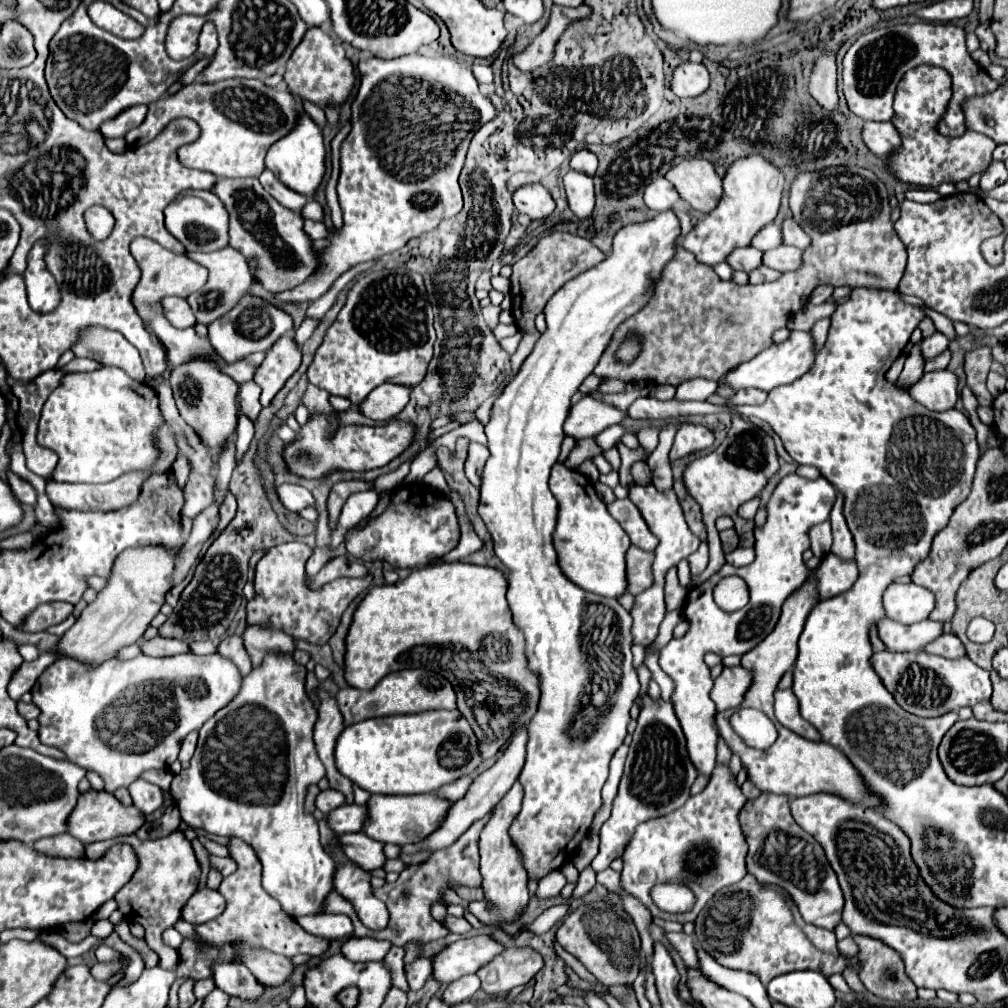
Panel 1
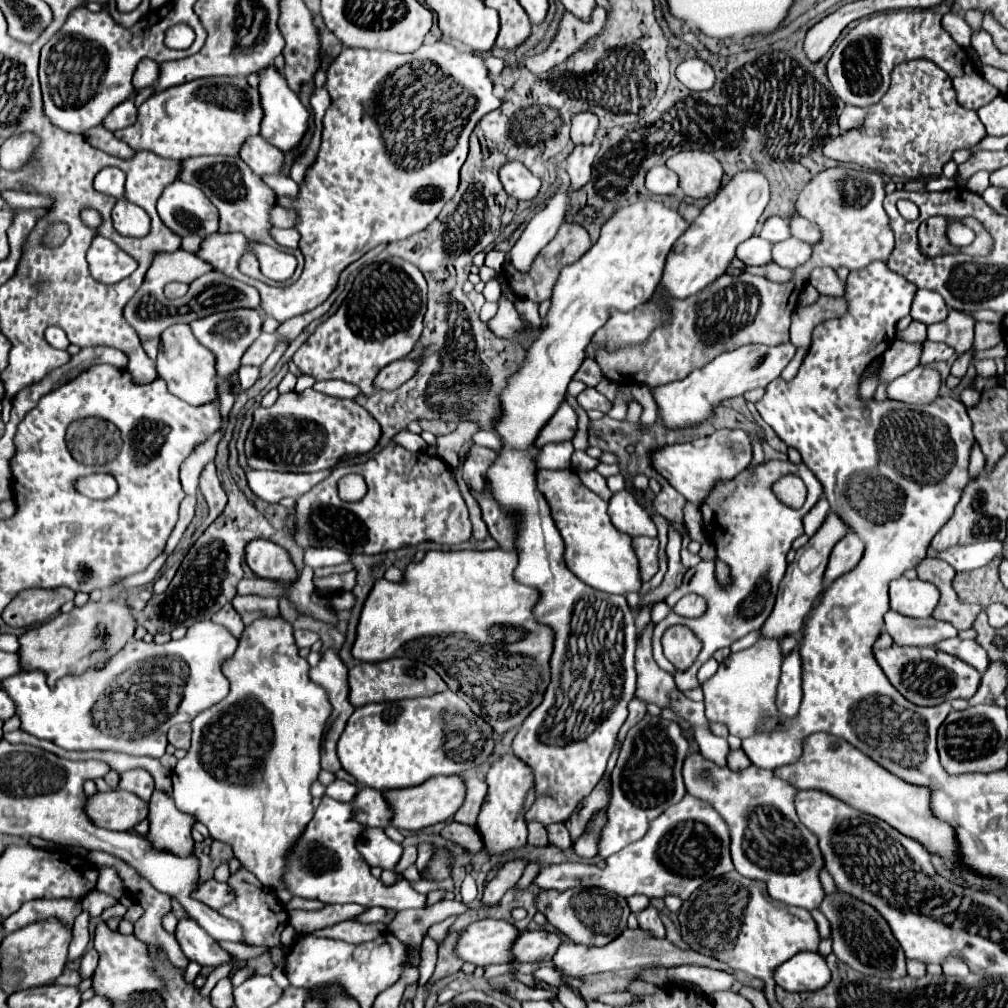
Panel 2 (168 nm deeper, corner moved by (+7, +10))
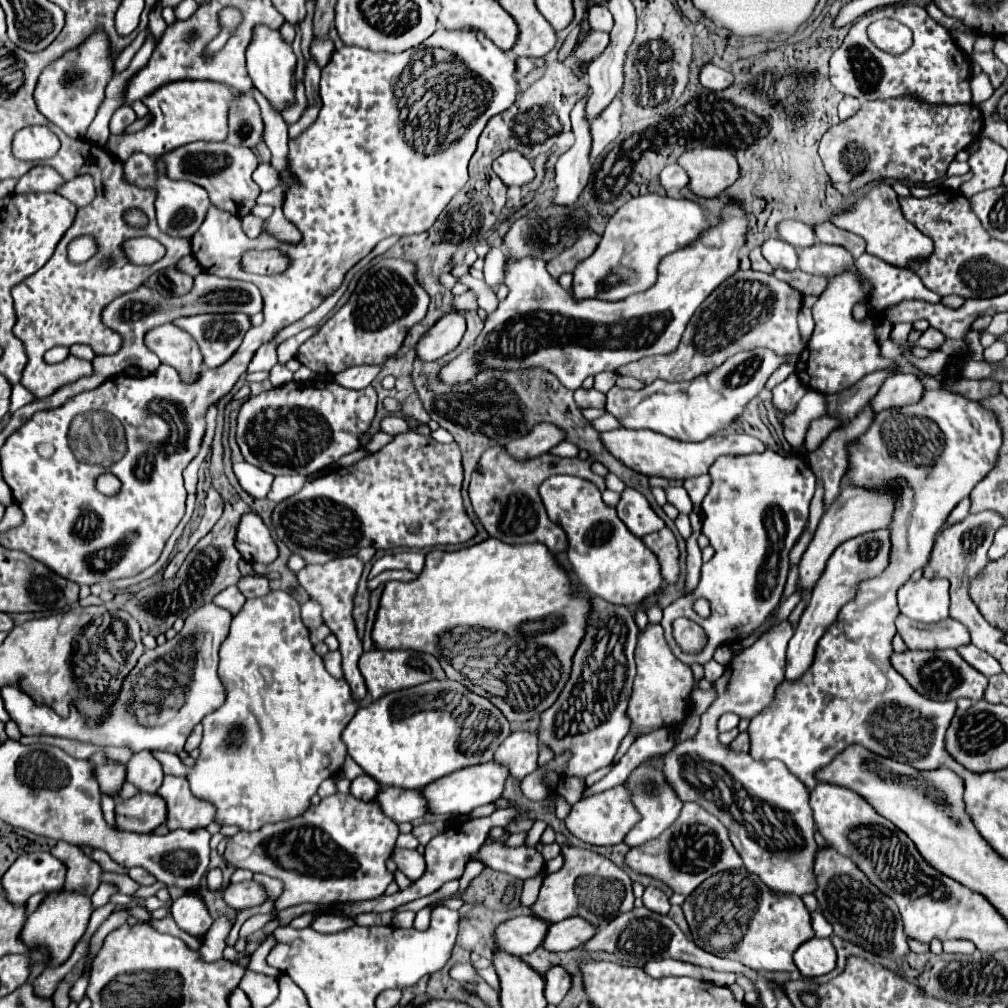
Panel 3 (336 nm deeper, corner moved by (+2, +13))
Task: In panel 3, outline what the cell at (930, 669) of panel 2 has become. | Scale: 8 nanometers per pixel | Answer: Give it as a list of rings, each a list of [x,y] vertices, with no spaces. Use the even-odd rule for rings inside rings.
[[[944,649],[944,651],[904,651],[892,655],[894,669],[924,697],[934,701],[948,701],[948,699],[960,699],[968,697],[972,701],[980,701],[984,697],[988,679],[970,667],[956,649]]]

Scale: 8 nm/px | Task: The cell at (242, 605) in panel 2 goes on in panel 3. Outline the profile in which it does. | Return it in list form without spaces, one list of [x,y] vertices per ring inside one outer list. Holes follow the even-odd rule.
[[[246,575],[238,581],[238,589],[244,593],[246,599],[254,599],[254,597],[262,597],[270,591],[268,587],[268,579],[262,575]]]

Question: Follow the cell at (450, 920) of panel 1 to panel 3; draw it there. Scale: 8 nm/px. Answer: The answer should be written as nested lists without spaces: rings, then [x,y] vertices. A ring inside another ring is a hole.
[[[334,793],[324,797],[318,805],[310,805],[302,815],[282,823],[270,823],[252,833],[234,835],[224,851],[224,859],[240,869],[254,871],[282,879],[284,893],[276,899],[274,911],[268,915],[254,915],[244,921],[240,939],[234,949],[242,951],[246,935],[276,919],[280,909],[298,903],[346,903],[368,901],[380,897],[392,883],[394,875],[386,869],[386,861],[394,851],[398,837],[398,823],[382,813],[376,801],[360,801],[354,795]]]

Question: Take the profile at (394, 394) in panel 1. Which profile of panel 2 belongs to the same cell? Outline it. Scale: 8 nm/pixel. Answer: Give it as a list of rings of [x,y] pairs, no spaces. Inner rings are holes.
[[[405,358],[405,360],[397,360],[389,366],[385,366],[373,380],[373,386],[379,390],[397,390],[401,384],[405,384],[417,370],[417,362]]]

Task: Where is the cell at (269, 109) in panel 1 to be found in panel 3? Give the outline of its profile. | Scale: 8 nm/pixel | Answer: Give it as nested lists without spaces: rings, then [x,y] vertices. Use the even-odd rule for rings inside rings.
[[[186,79],[166,83],[142,99],[142,103],[150,109],[152,121],[142,131],[126,135],[124,141],[108,141],[108,151],[120,161],[126,161],[132,153],[144,153],[158,159],[160,155],[192,141],[224,141],[228,127],[228,105],[234,95],[238,95],[238,91],[216,81]]]

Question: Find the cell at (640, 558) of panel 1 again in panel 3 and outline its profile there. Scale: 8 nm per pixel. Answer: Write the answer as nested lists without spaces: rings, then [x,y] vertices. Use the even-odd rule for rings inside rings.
[[[664,527],[662,531],[656,531],[656,533],[642,537],[642,541],[656,553],[666,583],[678,583],[680,551],[678,551],[678,543],[676,543],[674,533],[668,527]]]

